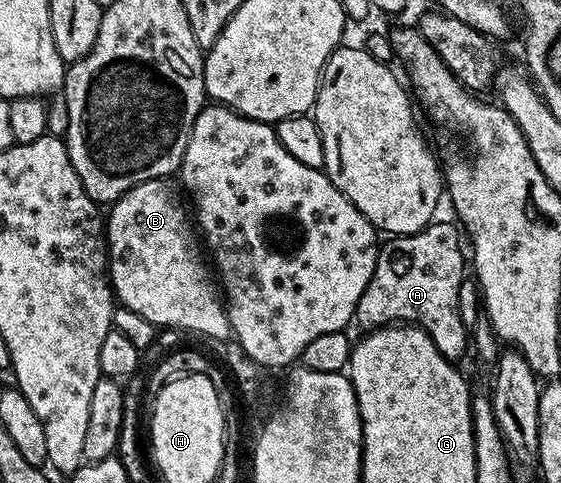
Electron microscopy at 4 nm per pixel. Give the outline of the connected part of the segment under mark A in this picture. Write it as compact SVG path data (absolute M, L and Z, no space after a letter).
M438 221L425 226L419 233L395 235L380 244L375 270L357 303L353 321L363 331L386 327L392 323L418 325L431 336L437 351L441 351L447 361L459 363L467 349L469 353L469 327L459 314L459 288L465 276L463 249L459 246L460 230L455 230L447 221Z

